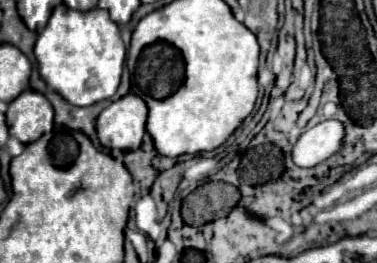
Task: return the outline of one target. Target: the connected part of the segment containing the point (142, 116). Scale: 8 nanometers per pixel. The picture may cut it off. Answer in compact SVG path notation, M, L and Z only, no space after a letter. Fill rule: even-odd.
M124 95L118 101L110 103L96 123L98 139L106 149L134 151L142 145L146 133L146 115L148 107L138 95Z

